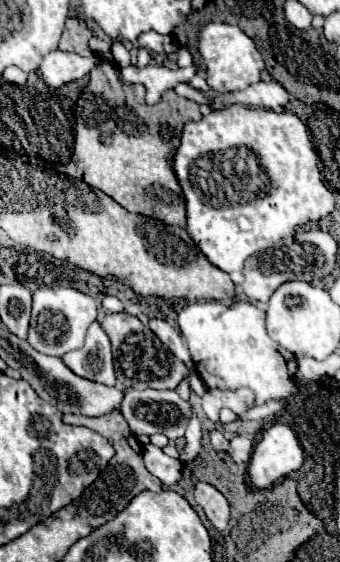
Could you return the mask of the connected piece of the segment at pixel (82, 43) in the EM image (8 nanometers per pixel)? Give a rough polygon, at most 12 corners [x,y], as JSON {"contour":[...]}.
{"contour":[[69,17],[59,41],[61,51],[91,57],[91,29],[79,17]]}

